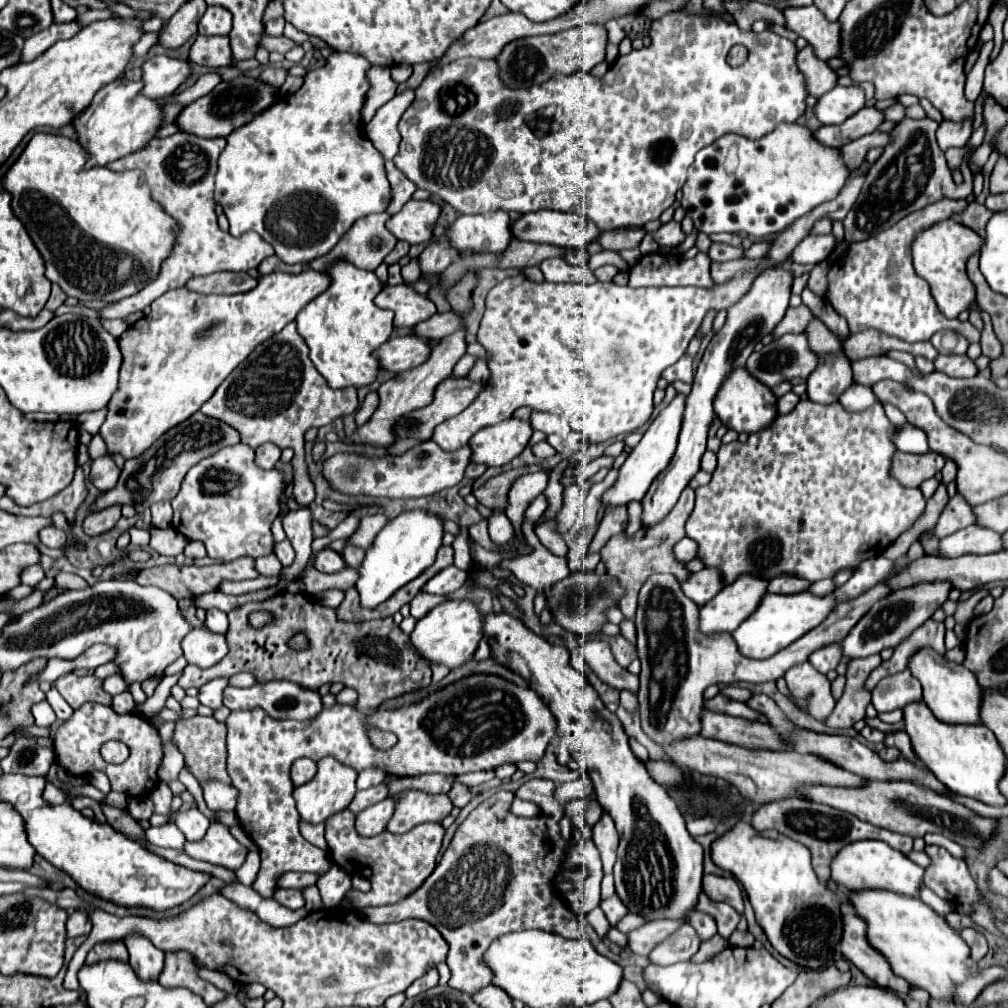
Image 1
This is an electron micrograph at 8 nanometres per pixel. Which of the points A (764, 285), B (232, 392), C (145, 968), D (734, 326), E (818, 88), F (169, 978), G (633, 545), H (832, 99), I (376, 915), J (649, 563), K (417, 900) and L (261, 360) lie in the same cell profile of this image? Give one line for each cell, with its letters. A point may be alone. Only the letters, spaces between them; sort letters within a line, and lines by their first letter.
A D
B L
C
E
F
G J
H
I K

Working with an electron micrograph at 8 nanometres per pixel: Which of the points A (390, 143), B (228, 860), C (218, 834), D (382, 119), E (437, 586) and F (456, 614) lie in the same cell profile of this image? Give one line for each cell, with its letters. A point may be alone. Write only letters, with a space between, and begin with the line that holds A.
A D
B C
E
F

